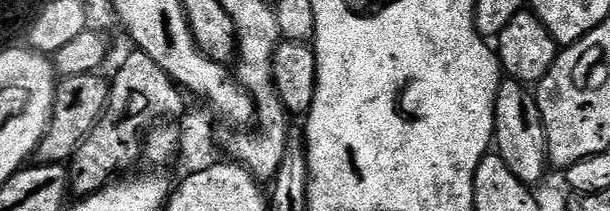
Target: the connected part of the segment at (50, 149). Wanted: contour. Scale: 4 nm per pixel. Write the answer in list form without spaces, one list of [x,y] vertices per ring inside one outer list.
[[[98,73],[68,76],[57,84],[54,96],[54,117],[51,119],[50,128],[46,131],[46,136],[40,141],[36,152],[36,159],[39,164],[65,164],[76,153],[76,149],[82,144],[84,137],[88,137],[88,133],[92,133],[92,129],[100,121],[100,117],[108,105],[108,97],[110,96],[110,84],[105,78],[102,80],[100,76],[101,74]]]

